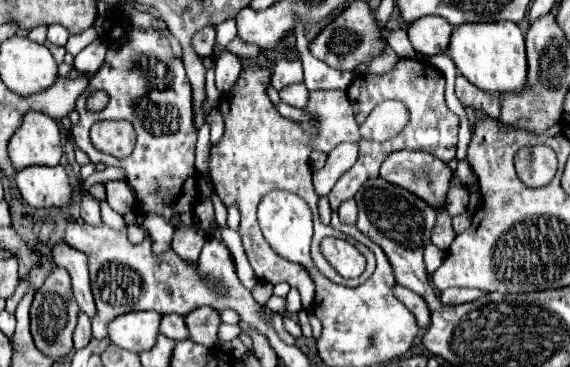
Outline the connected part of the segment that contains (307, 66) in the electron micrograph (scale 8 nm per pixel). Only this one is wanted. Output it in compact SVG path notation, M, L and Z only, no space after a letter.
M302 32L296 36L296 46L300 50L300 60L304 64L304 84L312 90L338 90L348 88L348 84L354 80L354 72L340 72L336 68L330 68L322 60L310 56L308 52L308 40Z

